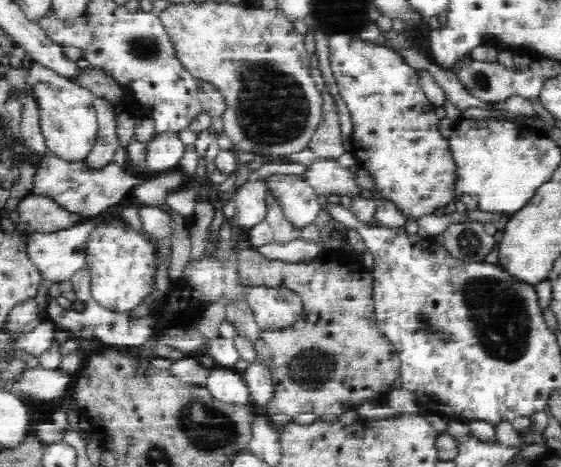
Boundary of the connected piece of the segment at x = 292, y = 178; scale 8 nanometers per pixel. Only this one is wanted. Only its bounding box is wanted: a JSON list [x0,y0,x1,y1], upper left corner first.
[269,174,322,232]

